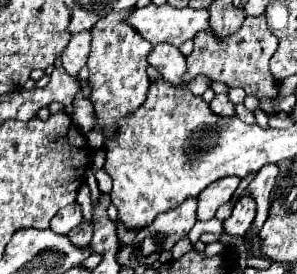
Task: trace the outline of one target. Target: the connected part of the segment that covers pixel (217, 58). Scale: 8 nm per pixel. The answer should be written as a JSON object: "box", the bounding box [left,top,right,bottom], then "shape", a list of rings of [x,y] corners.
{"box":[184,16,278,98],"shape":[[[254,16],[254,18],[246,18],[242,28],[226,40],[218,40],[212,36],[210,30],[200,32],[194,38],[194,50],[192,54],[186,58],[188,60],[188,72],[184,74],[186,80],[192,80],[200,74],[216,80],[216,82],[224,82],[230,88],[240,86],[246,90],[246,94],[252,94],[256,98],[276,98],[278,96],[278,86],[274,76],[268,70],[268,62],[272,58],[272,54],[278,48],[278,38],[268,30],[266,26],[266,18],[264,16]]]}

